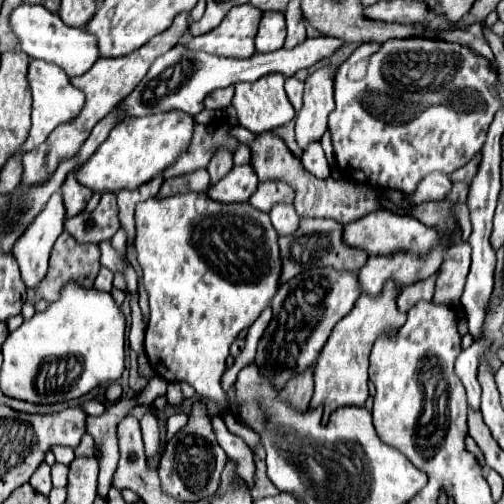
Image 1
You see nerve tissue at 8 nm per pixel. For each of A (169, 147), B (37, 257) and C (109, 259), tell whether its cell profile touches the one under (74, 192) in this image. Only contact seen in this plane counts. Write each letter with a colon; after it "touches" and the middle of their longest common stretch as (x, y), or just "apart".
A: touches (82, 183)
B: touches (63, 203)
C: apart

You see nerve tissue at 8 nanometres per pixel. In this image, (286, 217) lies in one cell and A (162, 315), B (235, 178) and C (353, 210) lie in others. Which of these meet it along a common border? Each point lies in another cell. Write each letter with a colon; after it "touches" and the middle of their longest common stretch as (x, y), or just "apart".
A: touches (273, 226)
B: apart
C: touches (295, 211)

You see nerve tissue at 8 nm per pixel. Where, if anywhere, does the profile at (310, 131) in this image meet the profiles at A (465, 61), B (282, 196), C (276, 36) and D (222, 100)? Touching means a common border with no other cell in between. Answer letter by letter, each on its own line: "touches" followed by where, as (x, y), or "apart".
A: touches (333, 98)
B: apart
C: apart
D: apart

